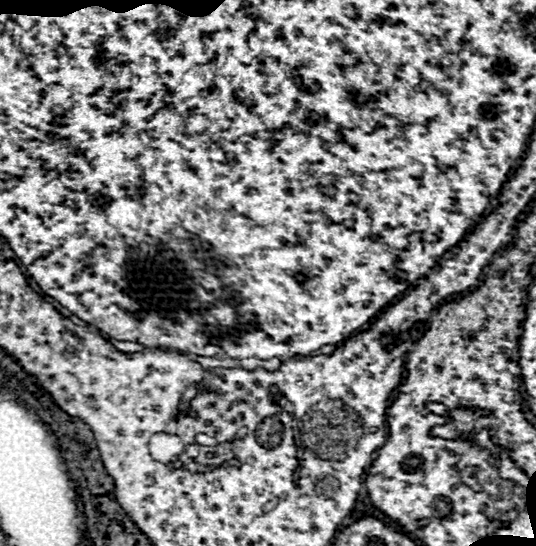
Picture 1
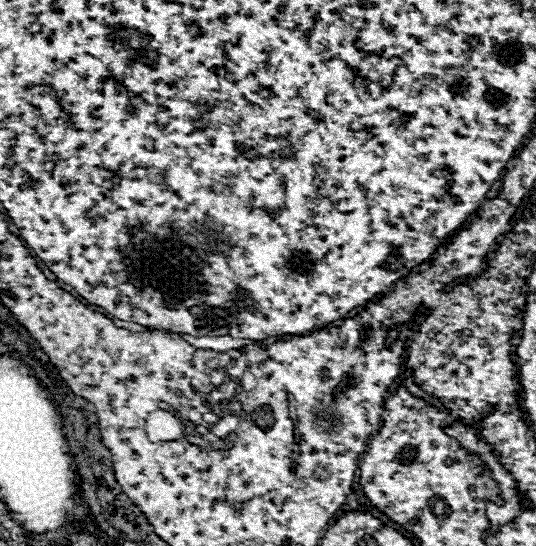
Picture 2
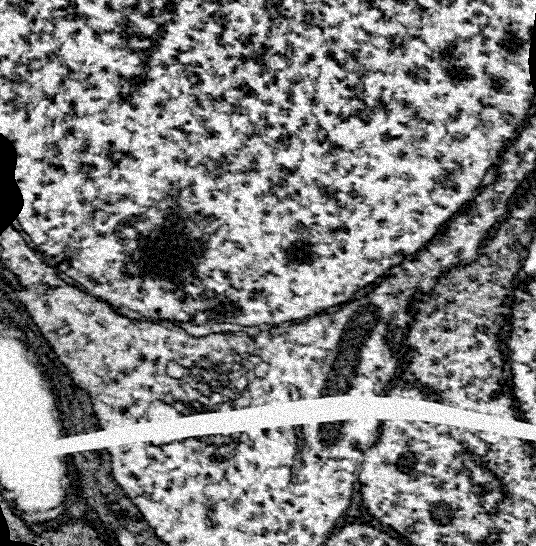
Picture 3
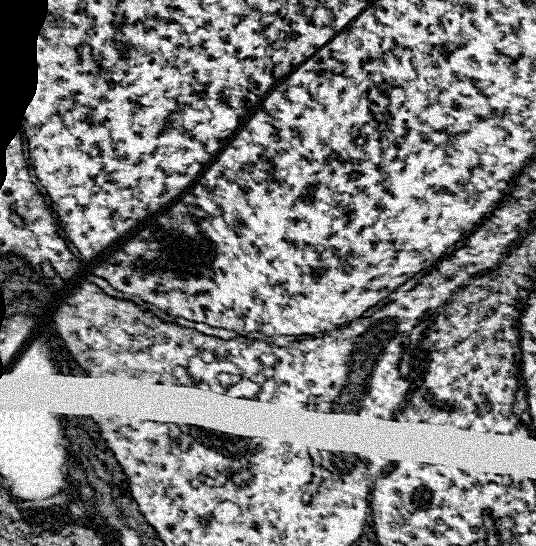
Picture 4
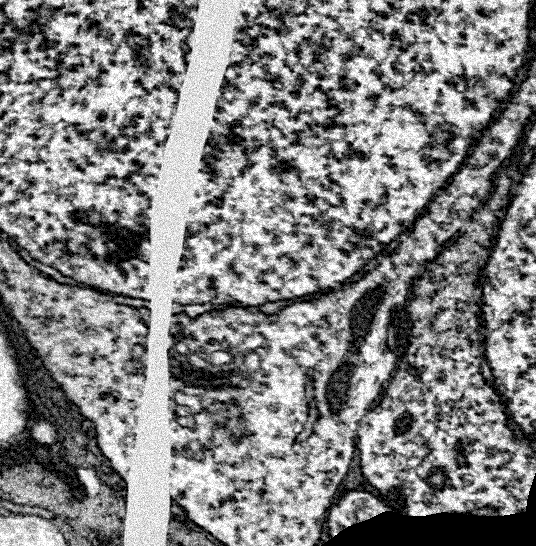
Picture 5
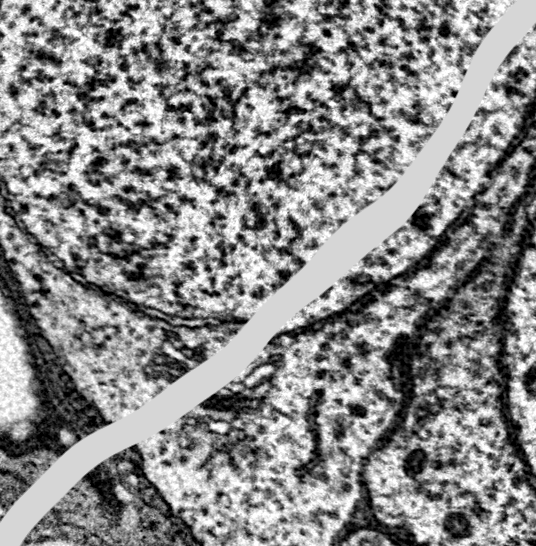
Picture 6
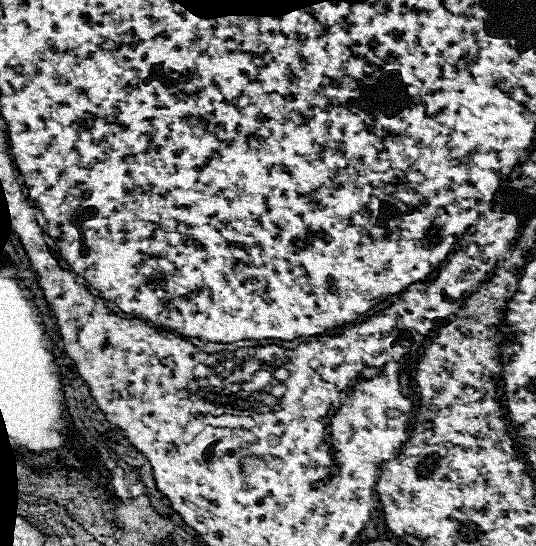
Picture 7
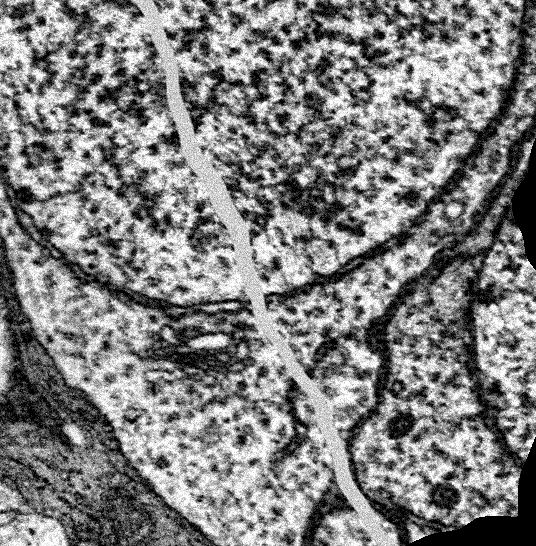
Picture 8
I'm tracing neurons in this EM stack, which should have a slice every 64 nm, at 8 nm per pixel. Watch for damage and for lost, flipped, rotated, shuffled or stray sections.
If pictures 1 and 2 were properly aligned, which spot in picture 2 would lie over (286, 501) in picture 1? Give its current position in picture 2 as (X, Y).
(281, 487)

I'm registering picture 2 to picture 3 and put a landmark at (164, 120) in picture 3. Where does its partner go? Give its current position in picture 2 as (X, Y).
(165, 133)

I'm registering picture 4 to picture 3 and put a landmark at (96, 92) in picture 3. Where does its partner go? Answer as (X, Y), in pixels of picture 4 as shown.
(146, 119)

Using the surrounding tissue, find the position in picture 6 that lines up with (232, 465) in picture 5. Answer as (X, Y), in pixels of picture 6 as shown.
(236, 492)

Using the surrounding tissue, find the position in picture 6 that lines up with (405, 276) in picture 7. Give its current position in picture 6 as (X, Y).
(391, 261)

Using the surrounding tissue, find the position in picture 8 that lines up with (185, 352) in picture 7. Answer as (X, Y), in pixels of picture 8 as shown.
(145, 319)

